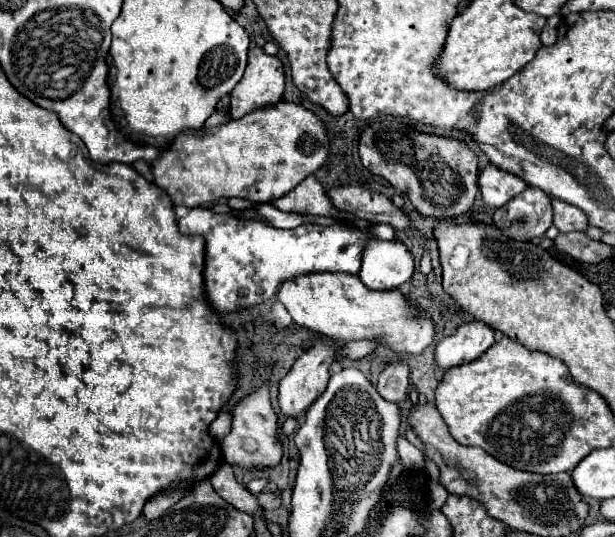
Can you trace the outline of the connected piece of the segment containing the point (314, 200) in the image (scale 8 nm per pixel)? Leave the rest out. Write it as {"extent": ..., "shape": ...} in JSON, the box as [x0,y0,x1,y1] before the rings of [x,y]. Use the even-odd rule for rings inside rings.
{"extent":[273,175,368,229],"shape":[[[309,175],[293,191],[289,191],[287,197],[273,201],[273,205],[281,211],[291,211],[291,213],[307,213],[307,215],[323,215],[323,217],[339,215],[339,217],[346,218],[350,225],[356,225],[361,229],[367,227],[368,223],[364,219],[359,219],[350,213],[335,211],[329,205],[329,199],[327,195],[323,195],[323,191],[325,189],[315,179],[315,175]]]}

